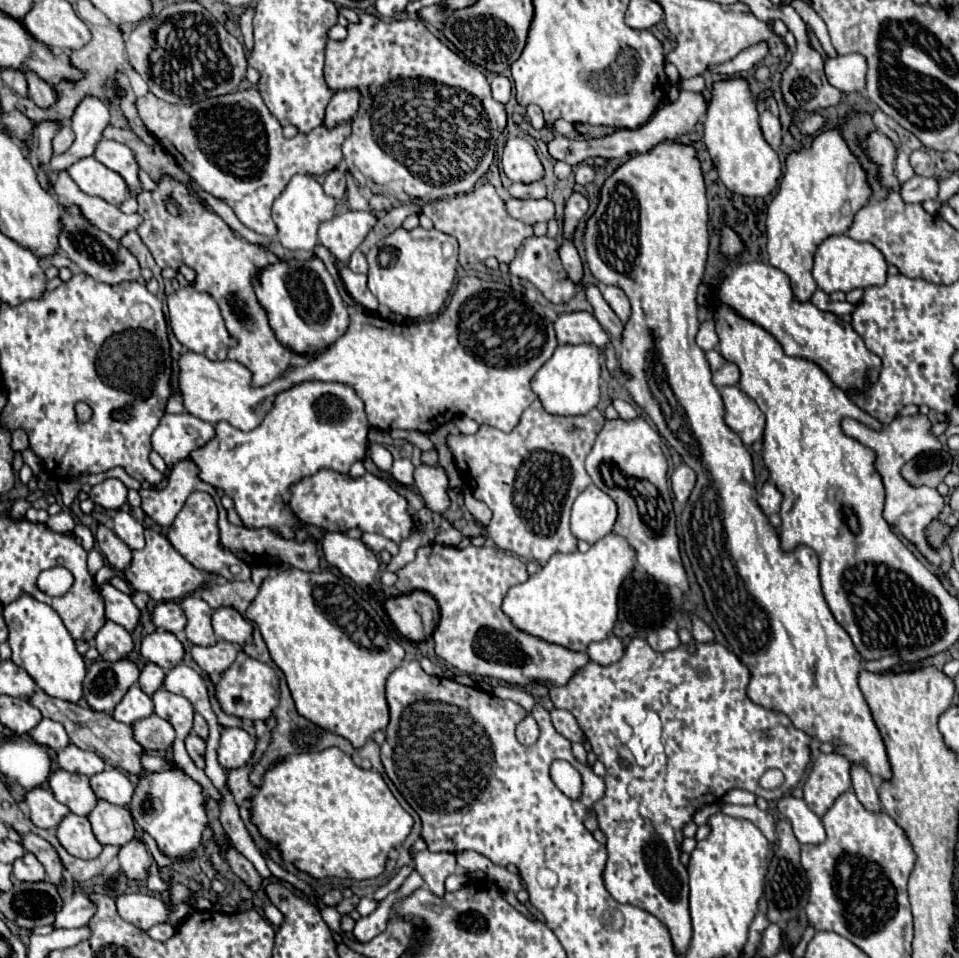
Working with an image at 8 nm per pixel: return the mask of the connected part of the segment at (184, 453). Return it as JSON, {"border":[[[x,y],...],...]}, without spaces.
{"border":[[[188,412],[180,414],[164,414],[158,428],[152,434],[152,448],[164,458],[168,464],[165,478],[160,484],[150,486],[148,482],[142,482],[144,489],[161,490],[167,486],[168,474],[172,464],[188,458],[188,454],[200,446],[204,446],[208,440],[214,438],[214,426],[192,416]]]}

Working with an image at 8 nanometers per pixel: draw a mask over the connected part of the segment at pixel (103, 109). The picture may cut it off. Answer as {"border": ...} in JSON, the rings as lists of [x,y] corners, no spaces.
{"border":[[[84,96],[80,104],[76,106],[76,112],[70,118],[70,126],[76,134],[76,140],[72,148],[60,156],[52,156],[50,170],[66,170],[80,158],[92,156],[94,146],[102,138],[102,130],[110,122],[110,110],[108,104],[102,100],[96,100],[96,96]]]}

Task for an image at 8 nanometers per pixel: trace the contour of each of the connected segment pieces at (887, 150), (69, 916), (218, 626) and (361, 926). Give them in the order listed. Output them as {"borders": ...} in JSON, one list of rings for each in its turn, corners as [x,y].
{"borders":[[[[874,132],[868,138],[868,150],[872,154],[872,158],[882,166],[882,184],[886,188],[896,188],[898,180],[894,176],[894,164],[896,164],[896,146],[882,134],[882,132]]],[[[76,892],[70,902],[64,904],[64,908],[58,912],[54,926],[56,928],[78,928],[86,926],[88,920],[96,914],[96,904],[88,900],[88,892]]],[[[222,606],[222,608],[214,610],[212,626],[214,626],[214,632],[216,632],[216,636],[220,640],[226,640],[226,642],[232,642],[232,644],[240,644],[240,646],[252,634],[250,622],[244,620],[236,608],[228,608],[228,606]]],[[[400,890],[396,894],[390,894],[384,902],[378,904],[378,908],[370,914],[364,916],[356,922],[352,934],[360,940],[360,942],[370,942],[374,936],[378,936],[380,932],[384,932],[388,920],[390,920],[390,910],[392,910],[392,902],[396,900],[396,896],[400,894]]]]}

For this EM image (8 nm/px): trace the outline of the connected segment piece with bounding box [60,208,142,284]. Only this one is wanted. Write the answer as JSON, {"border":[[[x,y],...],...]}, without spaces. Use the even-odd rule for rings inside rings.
{"border":[[[68,208],[62,214],[60,248],[68,254],[68,258],[76,264],[78,270],[90,274],[98,282],[120,284],[120,282],[126,282],[126,280],[140,280],[142,278],[138,260],[118,240],[114,240],[106,232],[100,232],[98,228],[90,226],[88,220],[84,220],[78,214],[78,208]]]}

